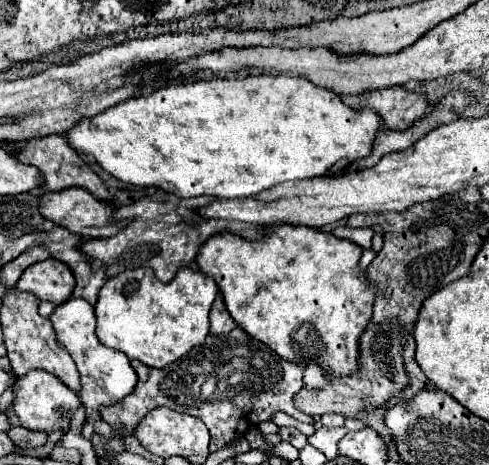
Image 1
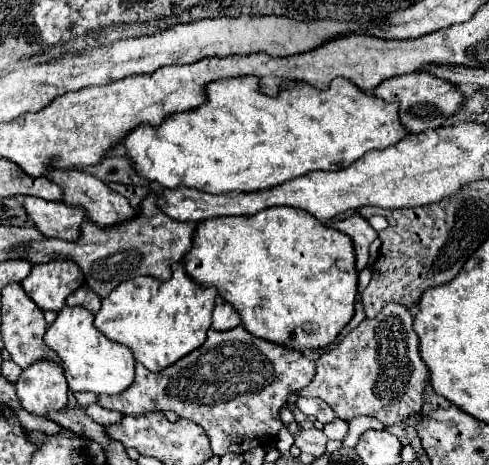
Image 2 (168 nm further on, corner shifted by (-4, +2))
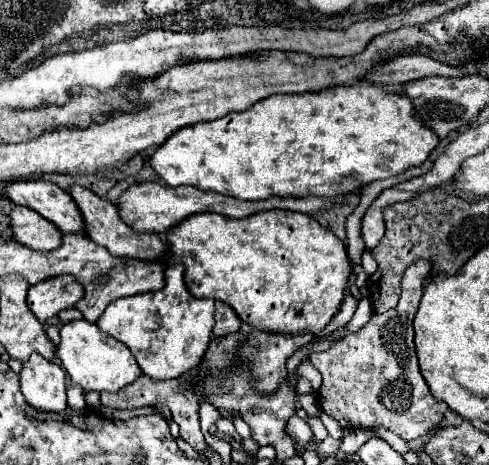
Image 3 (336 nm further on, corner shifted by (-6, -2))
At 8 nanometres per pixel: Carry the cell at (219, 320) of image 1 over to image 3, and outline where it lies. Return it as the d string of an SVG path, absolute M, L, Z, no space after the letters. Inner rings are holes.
M216 302L216 324L214 324L214 336L228 336L232 332L240 332L242 320L238 314L224 302Z

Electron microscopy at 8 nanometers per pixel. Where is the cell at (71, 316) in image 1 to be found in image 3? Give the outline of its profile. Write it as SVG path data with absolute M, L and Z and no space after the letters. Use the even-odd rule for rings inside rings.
M74 320L62 326L60 330L60 346L56 350L58 358L62 360L62 366L70 374L70 380L78 386L82 386L86 392L96 390L96 392L118 392L120 388L132 384L140 374L140 366L136 366L136 360L132 358L132 352L128 346L98 330L96 324L84 322L84 320Z

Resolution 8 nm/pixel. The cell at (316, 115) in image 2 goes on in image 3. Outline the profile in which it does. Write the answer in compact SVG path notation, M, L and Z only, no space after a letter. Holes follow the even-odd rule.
M358 82L354 86L336 86L320 92L268 96L244 112L180 128L152 154L150 164L168 186L196 186L238 200L266 200L270 196L334 198L360 190L374 180L398 176L414 166L422 166L438 142L436 132L414 116L410 98L386 92L380 84Z

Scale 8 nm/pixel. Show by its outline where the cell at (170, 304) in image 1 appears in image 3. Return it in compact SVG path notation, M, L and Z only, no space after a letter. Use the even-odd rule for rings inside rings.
M182 264L164 268L166 284L158 292L118 298L108 304L98 320L100 332L126 344L142 374L150 378L178 378L202 362L214 326L214 300L194 298L182 282Z

